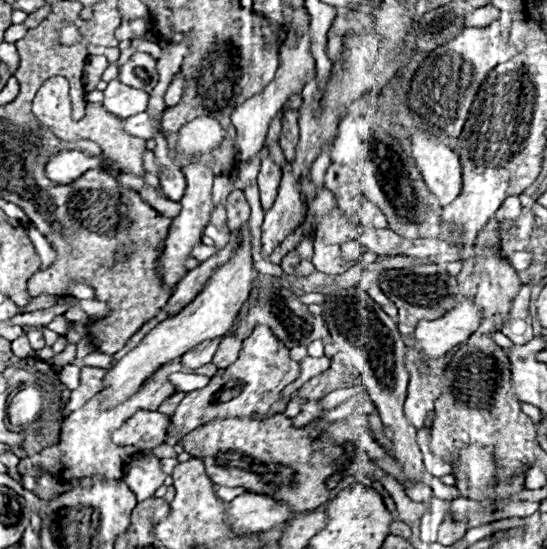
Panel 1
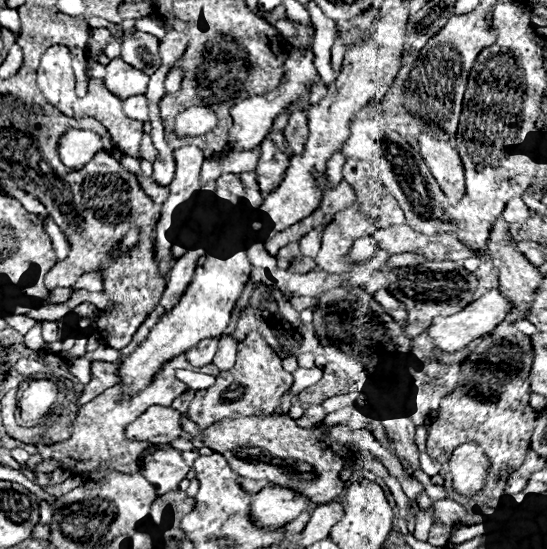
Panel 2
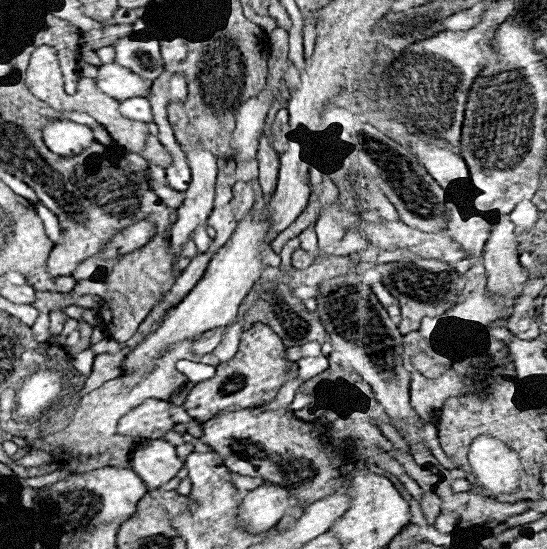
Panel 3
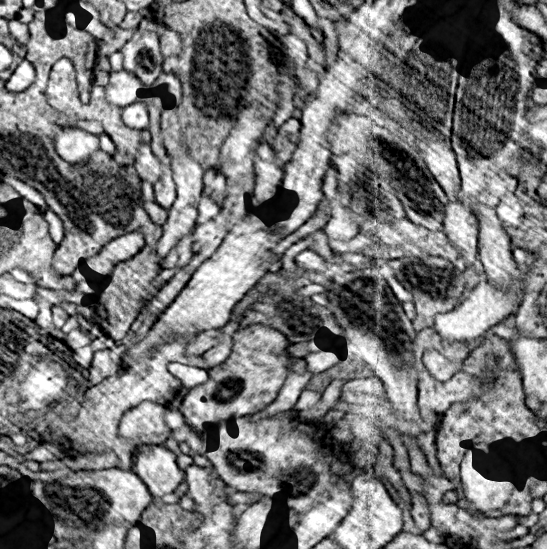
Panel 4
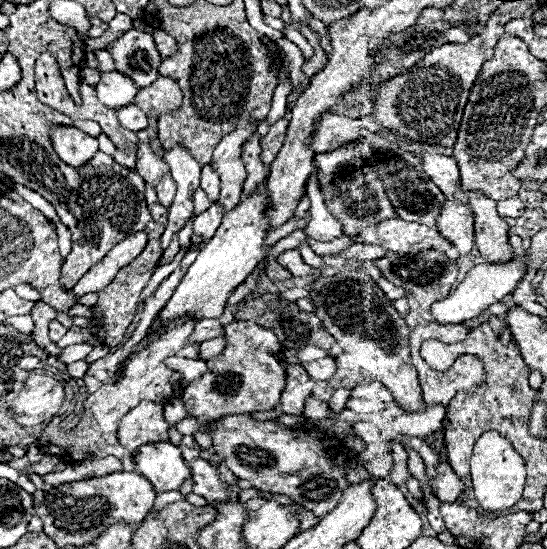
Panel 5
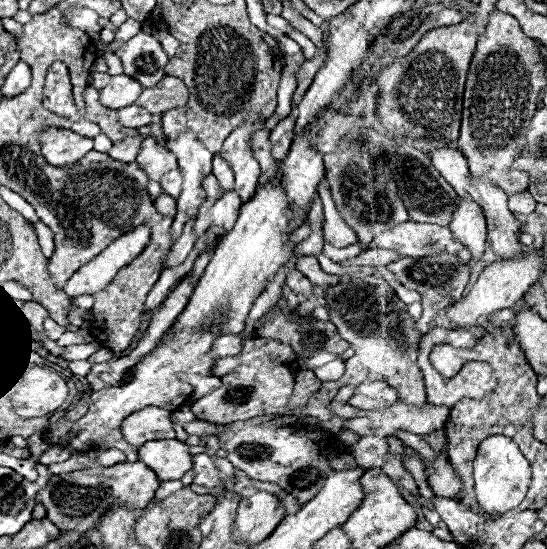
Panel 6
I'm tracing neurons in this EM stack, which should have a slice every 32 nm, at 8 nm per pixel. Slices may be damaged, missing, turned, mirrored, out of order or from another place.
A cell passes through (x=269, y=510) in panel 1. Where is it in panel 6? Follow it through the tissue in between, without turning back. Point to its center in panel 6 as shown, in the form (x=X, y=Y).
(x=257, y=517)

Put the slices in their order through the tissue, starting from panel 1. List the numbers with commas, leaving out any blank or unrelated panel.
1, 2, 3, 4, 5, 6

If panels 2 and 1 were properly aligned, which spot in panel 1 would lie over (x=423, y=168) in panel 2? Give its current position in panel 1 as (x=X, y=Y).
(x=413, y=171)

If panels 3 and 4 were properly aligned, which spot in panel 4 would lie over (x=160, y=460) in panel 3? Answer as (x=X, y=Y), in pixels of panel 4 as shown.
(x=161, y=470)

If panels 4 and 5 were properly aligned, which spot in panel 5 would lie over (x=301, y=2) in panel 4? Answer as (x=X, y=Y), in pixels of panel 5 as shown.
(x=297, y=6)

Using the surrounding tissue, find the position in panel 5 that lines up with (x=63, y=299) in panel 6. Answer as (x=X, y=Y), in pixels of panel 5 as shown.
(x=71, y=298)

